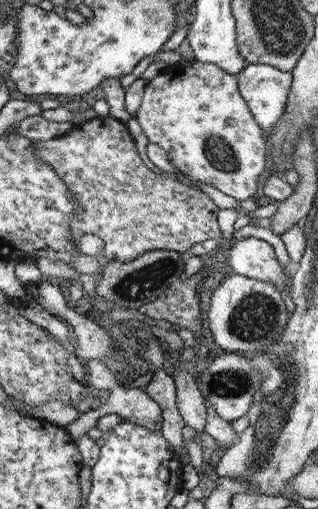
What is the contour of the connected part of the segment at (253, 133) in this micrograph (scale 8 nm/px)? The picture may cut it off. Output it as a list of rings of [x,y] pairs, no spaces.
[[[184,61],[147,80],[135,118],[148,142],[163,148],[171,164],[179,172],[187,174],[193,180],[209,184],[237,200],[247,200],[255,194],[259,176],[267,166],[267,146],[263,139],[263,129],[255,121],[247,101],[239,92],[238,75],[227,74],[217,64]]]

